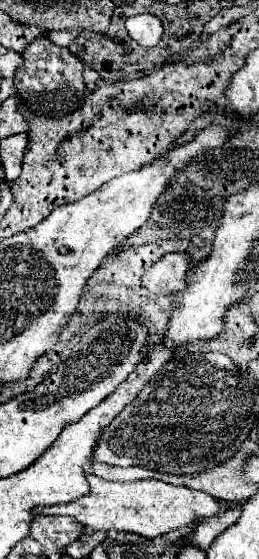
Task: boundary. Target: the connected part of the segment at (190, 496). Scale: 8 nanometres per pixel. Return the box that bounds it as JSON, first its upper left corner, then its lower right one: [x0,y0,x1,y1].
[35,473,227,539]

